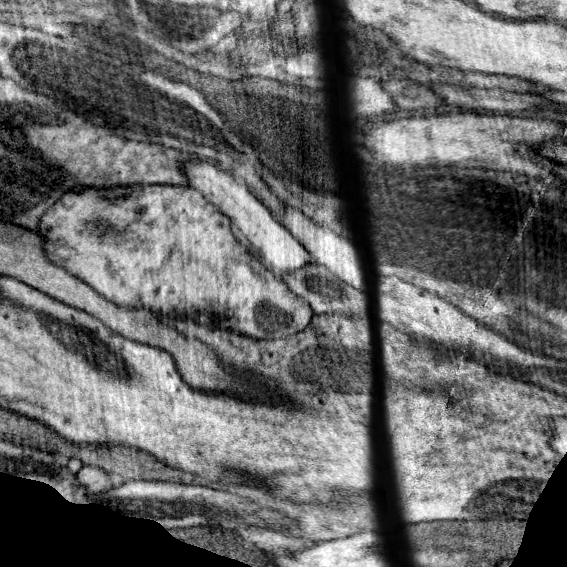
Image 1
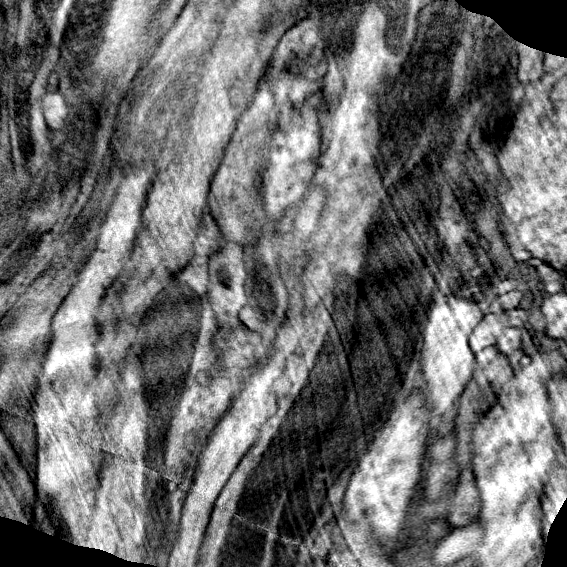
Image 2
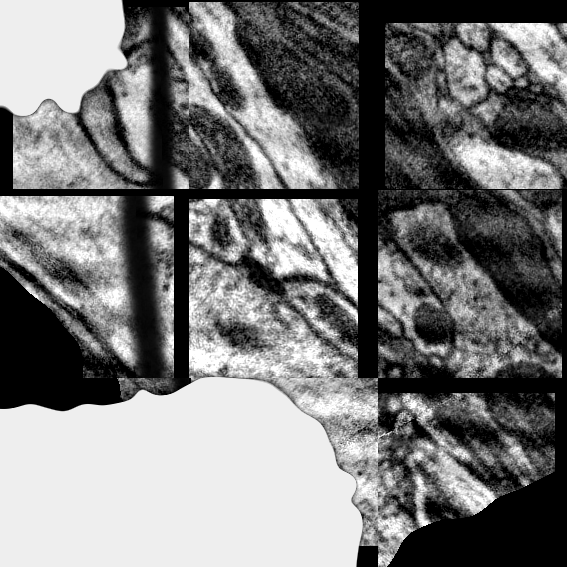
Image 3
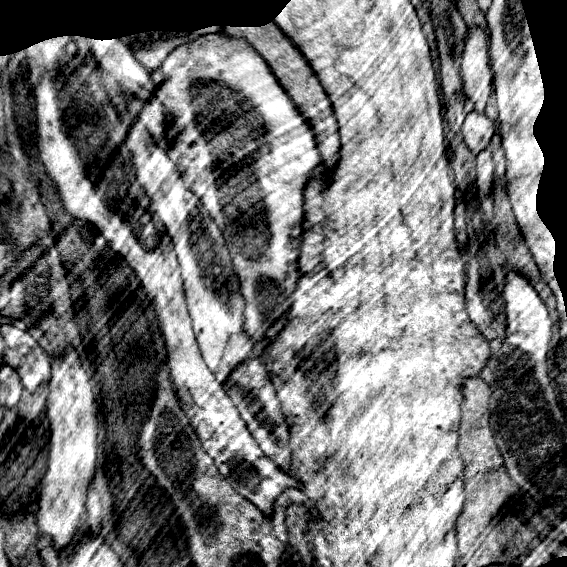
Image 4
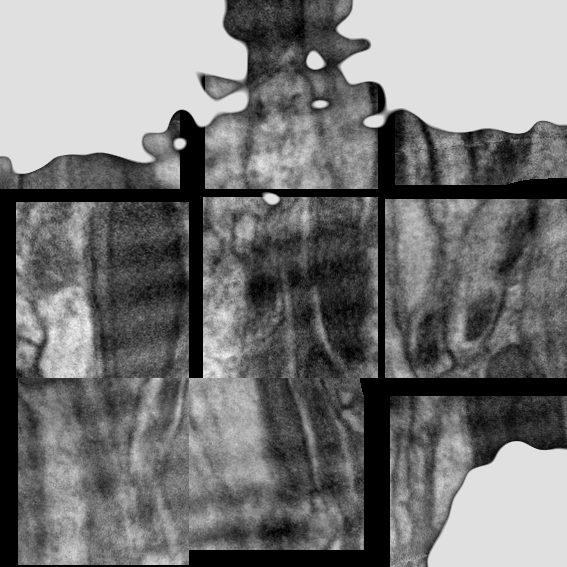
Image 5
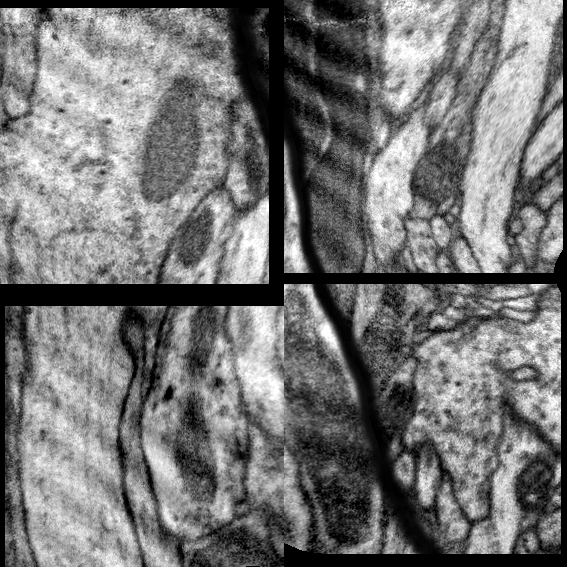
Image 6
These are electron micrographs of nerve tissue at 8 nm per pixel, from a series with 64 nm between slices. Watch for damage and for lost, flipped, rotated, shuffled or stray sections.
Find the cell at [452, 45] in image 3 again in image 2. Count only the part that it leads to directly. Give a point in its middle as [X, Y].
[485, 335]

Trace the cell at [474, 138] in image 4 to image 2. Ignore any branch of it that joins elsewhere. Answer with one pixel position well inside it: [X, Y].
[56, 115]

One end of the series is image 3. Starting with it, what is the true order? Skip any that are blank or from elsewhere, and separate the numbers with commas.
3, 4, 6, 1, 5, 2

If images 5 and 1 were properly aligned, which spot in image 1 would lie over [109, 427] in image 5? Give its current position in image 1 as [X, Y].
[179, 463]

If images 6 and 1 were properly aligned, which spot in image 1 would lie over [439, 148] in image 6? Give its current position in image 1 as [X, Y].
[385, 62]

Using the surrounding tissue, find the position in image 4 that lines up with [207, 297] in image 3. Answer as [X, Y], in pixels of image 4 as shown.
[315, 319]

